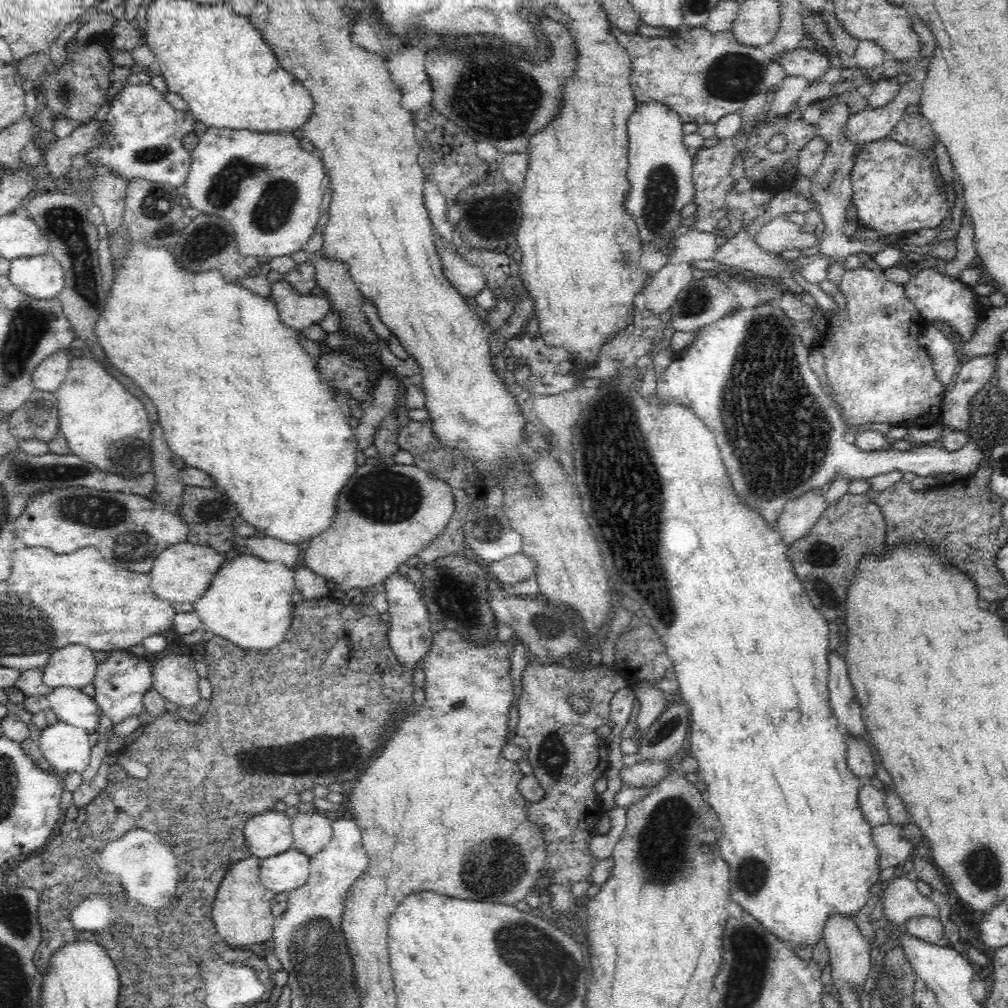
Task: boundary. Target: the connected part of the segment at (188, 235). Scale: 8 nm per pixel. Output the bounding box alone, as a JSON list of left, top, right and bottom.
[169,214,256,283]

